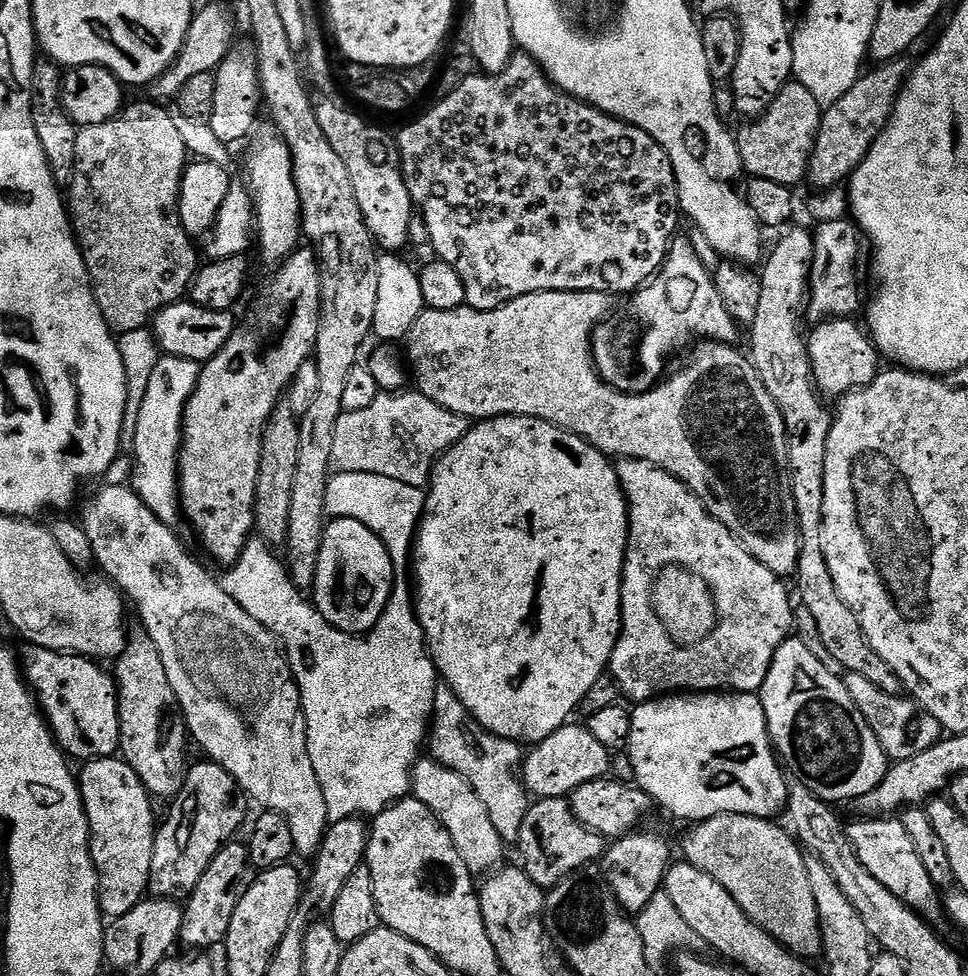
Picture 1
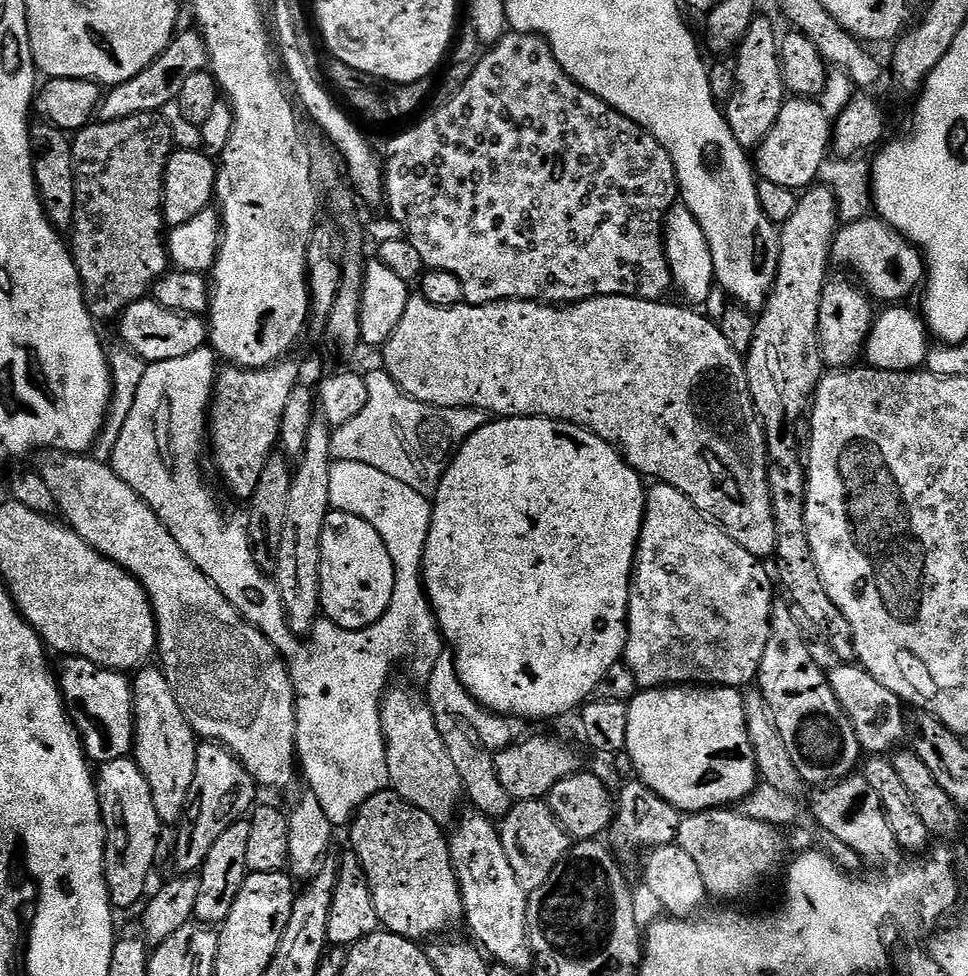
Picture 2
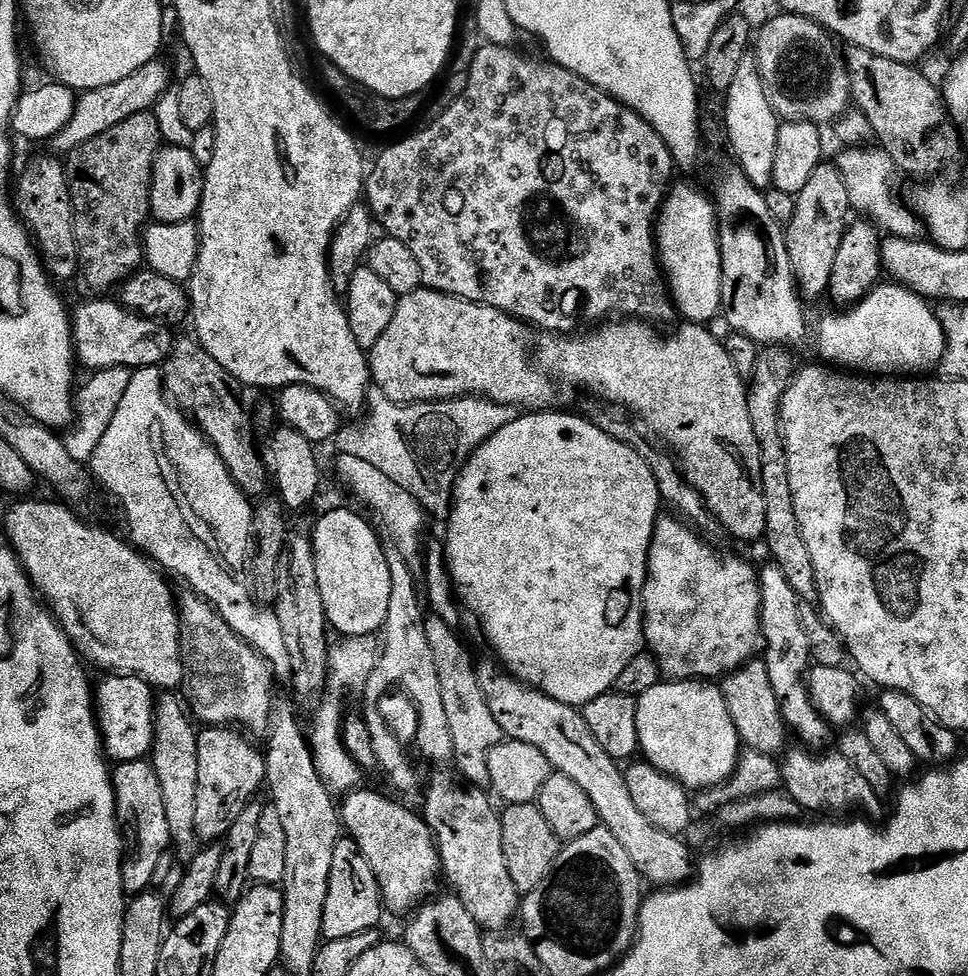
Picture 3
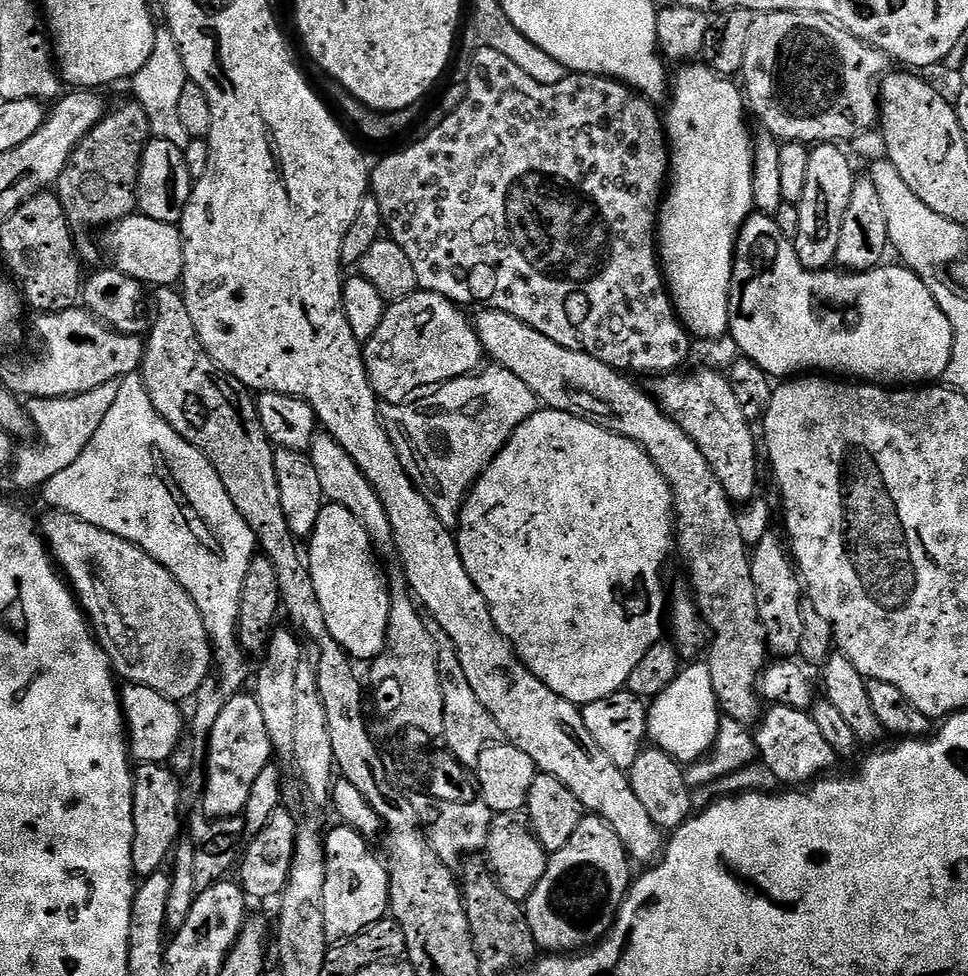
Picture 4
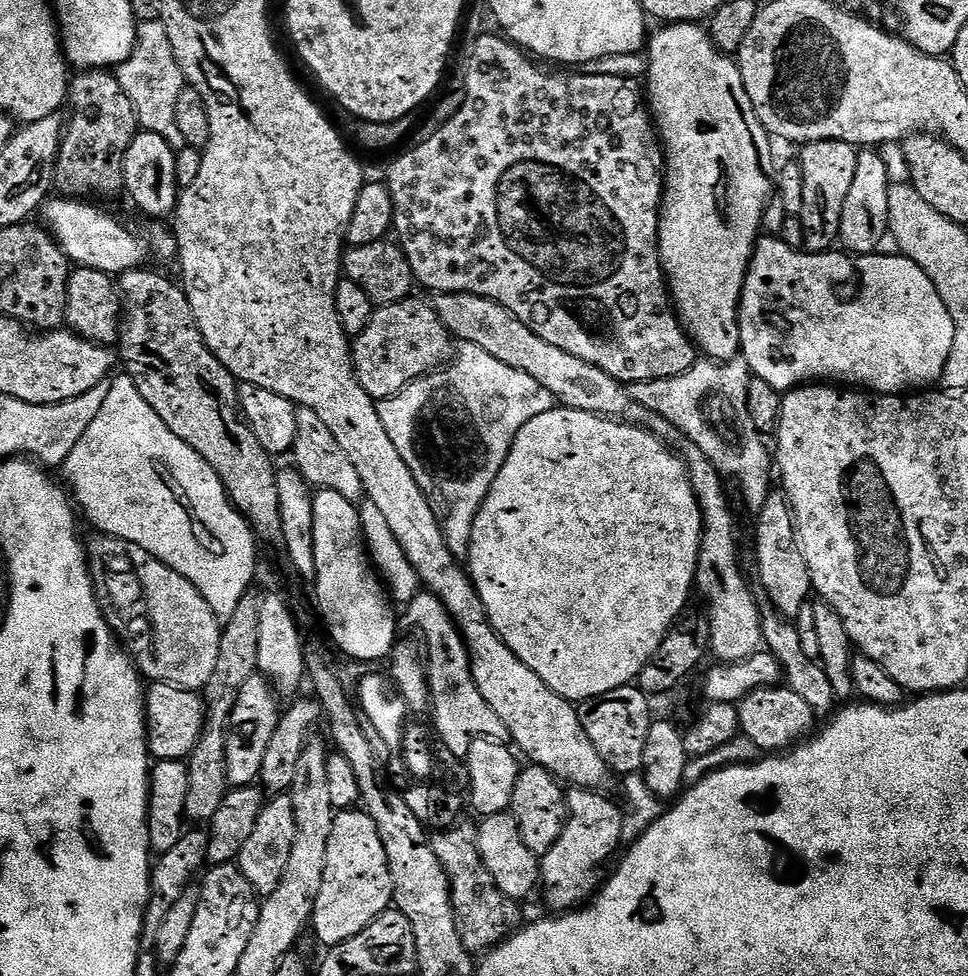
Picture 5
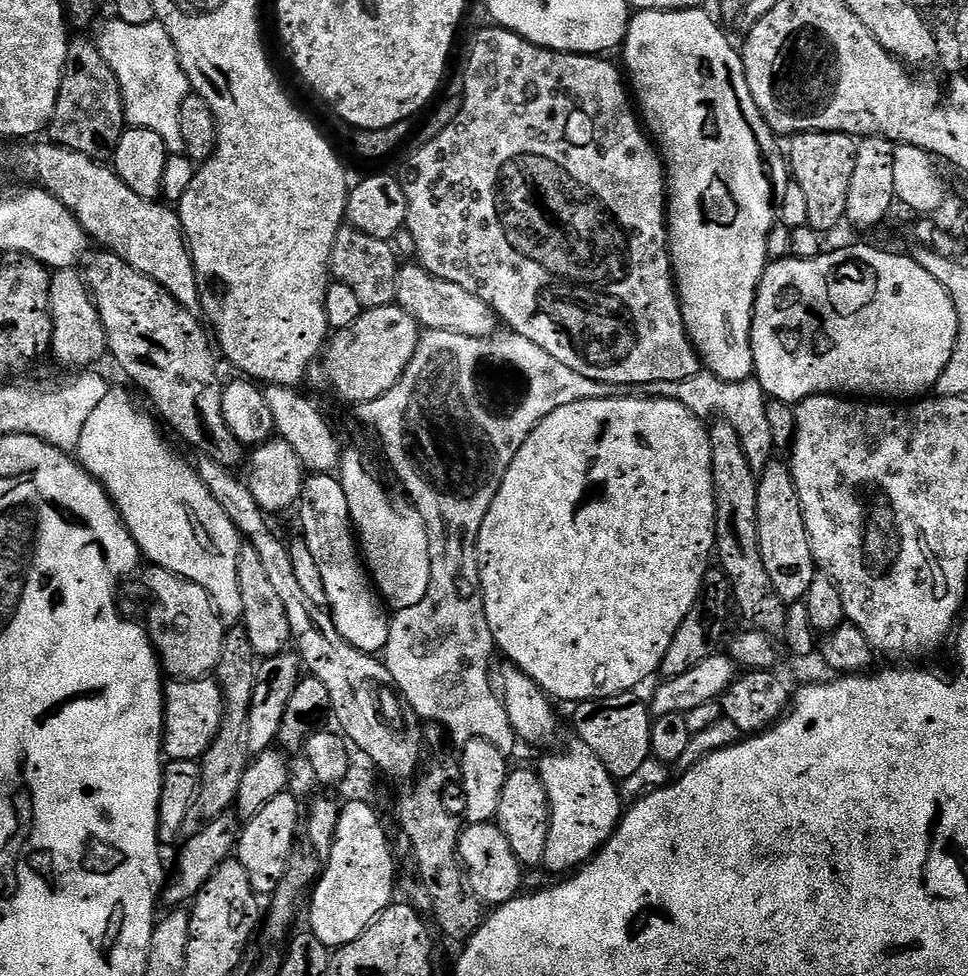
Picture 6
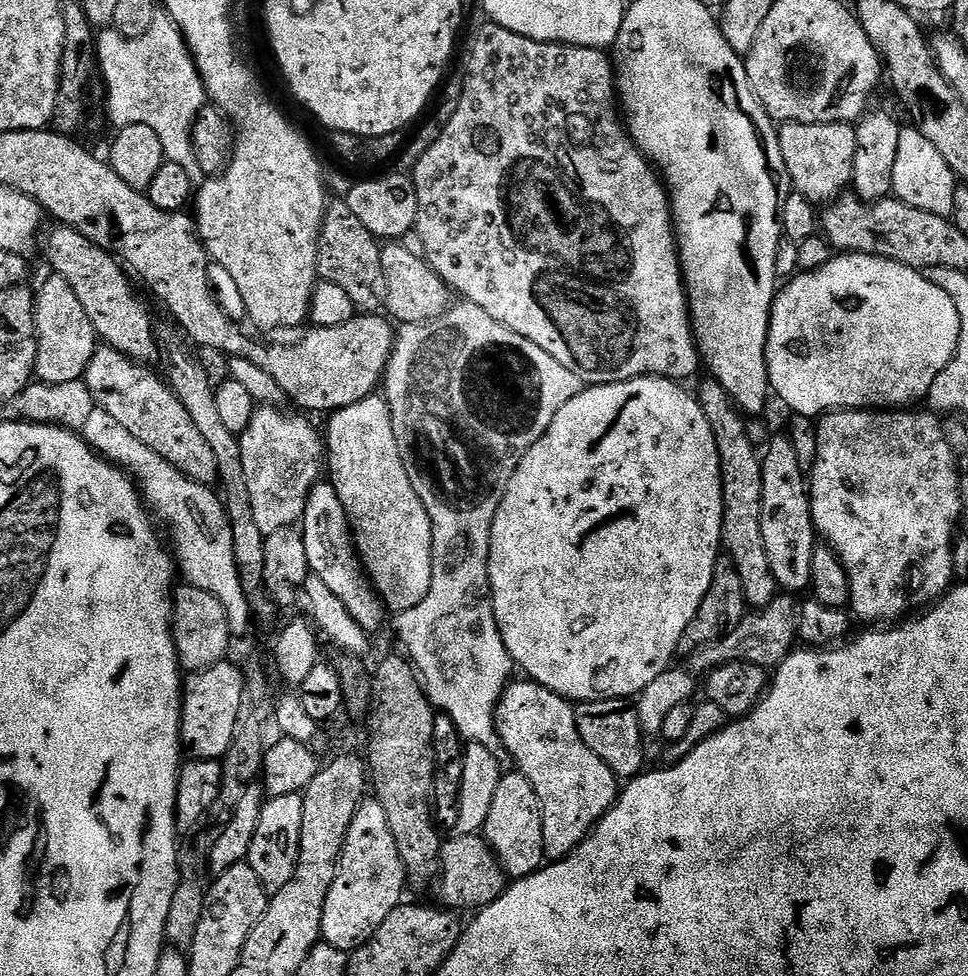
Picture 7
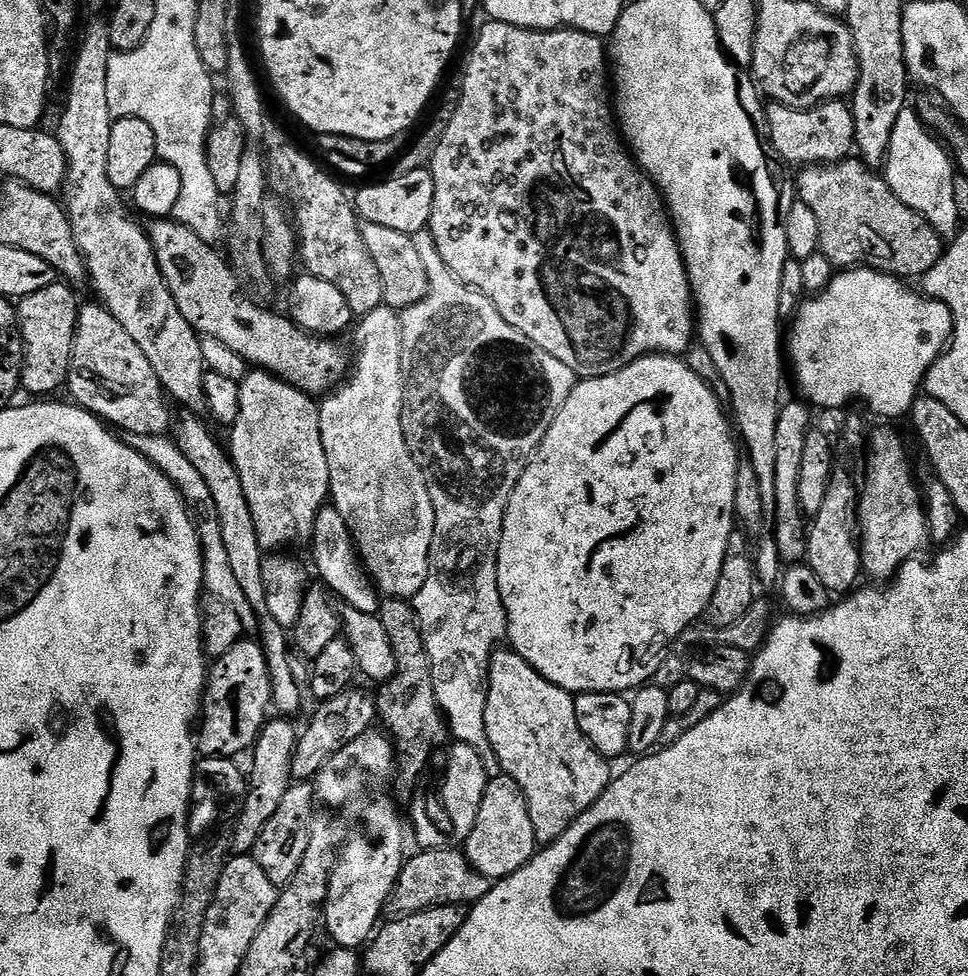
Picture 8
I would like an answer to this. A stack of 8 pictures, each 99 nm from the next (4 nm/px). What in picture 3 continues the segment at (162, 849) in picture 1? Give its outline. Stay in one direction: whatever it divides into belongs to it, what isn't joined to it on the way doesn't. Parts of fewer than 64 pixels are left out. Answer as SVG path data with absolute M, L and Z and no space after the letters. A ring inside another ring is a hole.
M208 726L197 735L198 742L198 814L196 815L196 826L198 836L204 842L220 842L228 835L230 826L246 806L253 803L255 794L259 788L265 787L265 776L267 774L264 765L265 753L255 748L247 735L241 734L232 726Z

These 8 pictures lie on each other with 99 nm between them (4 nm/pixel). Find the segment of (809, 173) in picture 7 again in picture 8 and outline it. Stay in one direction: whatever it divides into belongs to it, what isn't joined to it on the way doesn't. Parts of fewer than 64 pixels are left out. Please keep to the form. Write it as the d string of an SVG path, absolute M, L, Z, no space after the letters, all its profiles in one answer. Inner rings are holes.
M843 99L827 100L815 108L791 108L772 102L767 105L766 111L772 145L785 165L837 164L840 160L849 159L856 142L854 118L851 107Z

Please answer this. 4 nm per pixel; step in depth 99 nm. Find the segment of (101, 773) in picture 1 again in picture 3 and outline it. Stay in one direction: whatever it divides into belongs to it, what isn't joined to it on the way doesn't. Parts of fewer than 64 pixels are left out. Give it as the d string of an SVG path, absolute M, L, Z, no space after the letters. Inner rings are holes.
M147 759L116 764L111 773L116 791L116 822L122 837L120 877L125 893L139 894L153 887L156 867L172 843L170 826L166 826L166 806L162 806L162 786L158 786L158 774Z

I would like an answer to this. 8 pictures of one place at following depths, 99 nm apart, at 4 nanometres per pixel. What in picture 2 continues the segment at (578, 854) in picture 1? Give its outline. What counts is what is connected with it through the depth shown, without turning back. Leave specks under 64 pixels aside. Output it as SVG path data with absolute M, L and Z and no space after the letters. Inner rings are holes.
M518 800L512 809L505 814L498 824L502 850L506 850L506 858L510 858L510 867L514 870L514 878L522 882L529 894L538 890L546 878L564 861L570 847L568 831L554 818L550 806L543 800Z

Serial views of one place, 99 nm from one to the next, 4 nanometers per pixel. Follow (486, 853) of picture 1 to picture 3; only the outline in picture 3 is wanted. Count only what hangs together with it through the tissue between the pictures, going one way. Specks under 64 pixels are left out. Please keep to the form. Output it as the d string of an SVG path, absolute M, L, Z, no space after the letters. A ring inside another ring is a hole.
M396 548L386 551L390 568L390 610L386 610L386 622L382 629L384 649L379 649L376 664L362 689L362 697L368 703L368 712L363 713L366 726L370 726L372 745L376 747L379 767L384 768L392 784L400 792L412 792L416 788L416 772L400 745L400 740L384 725L380 717L380 684L397 684L416 711L416 744L428 760L440 764L454 757L454 738L450 738L450 725L446 718L446 706L442 703L442 688L438 686L438 670L434 670L434 654L430 654L430 642L424 629L425 609L422 607L422 592L418 578L412 574L410 562L402 558Z

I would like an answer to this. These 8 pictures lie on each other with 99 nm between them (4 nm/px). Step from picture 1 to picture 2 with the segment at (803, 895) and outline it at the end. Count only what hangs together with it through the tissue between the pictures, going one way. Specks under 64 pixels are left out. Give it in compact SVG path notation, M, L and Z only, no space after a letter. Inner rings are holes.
M711 808L683 817L677 832L677 844L697 863L699 873L711 897L722 896L736 902L752 893L780 866L786 844L777 827L750 819L730 808Z

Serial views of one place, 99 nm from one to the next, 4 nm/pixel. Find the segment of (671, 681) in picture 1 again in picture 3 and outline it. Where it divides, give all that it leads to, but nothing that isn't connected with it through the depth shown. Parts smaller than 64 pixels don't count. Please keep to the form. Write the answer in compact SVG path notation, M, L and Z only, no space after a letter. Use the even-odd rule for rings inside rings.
M672 514L661 515L654 526L654 534L650 542L650 554L648 555L648 577L644 583L644 644L656 665L660 667L661 677L668 680L706 680L719 681L721 678L741 668L749 660L753 659L755 650L761 643L760 634L760 577L757 569L747 559L739 560L736 556L719 556L706 541L699 531L693 530L685 521Z

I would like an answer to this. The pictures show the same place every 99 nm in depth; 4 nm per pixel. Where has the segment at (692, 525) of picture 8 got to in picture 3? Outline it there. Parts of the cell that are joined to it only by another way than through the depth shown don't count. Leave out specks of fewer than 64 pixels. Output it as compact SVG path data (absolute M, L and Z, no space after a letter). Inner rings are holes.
M532 410L517 415L473 452L460 469L452 489L452 505L446 517L448 541L443 541L442 547L455 595L465 609L468 607L480 619L484 636L496 651L495 659L502 665L503 671L558 702L583 709L594 698L613 691L618 674L622 674L634 657L641 655L644 644L644 583L648 577L648 555L654 526L662 515L662 501L658 482L647 459L639 456L631 448L631 443L615 440L593 424L591 419L584 417L583 420L580 416L560 411Z

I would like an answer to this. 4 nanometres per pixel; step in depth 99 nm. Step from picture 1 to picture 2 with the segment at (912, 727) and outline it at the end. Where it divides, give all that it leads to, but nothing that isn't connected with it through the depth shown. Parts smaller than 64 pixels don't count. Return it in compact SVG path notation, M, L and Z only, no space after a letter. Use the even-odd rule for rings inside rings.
M852 662L833 667L828 672L828 681L841 706L846 710L865 753L888 754L899 749L903 740L905 743L910 732L910 720L909 717L904 717L906 705L898 698L898 694L886 690L886 686L882 686L882 682L874 679L864 667Z

